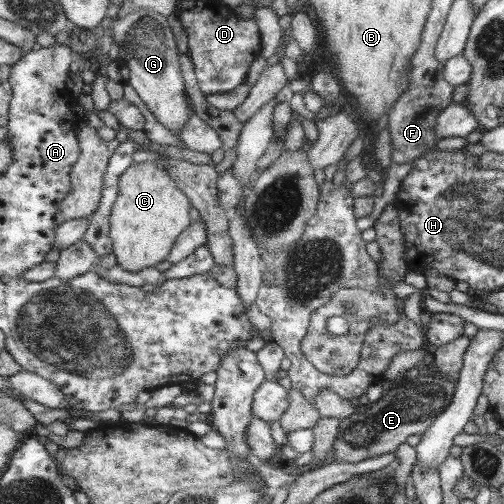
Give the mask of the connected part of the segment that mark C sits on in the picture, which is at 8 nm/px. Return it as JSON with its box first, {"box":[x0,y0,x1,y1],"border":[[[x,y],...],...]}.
{"box":[110,161,190,272],"border":[[[157,161],[132,162],[123,171],[119,187],[120,196],[110,219],[110,236],[114,243],[113,253],[116,256],[117,265],[129,272],[137,272],[143,268],[154,267],[155,264],[165,261],[170,249],[174,247],[174,241],[178,239],[179,232],[183,233],[190,226],[190,200],[182,190],[176,188],[175,181],[172,180],[170,174],[161,165],[157,165]]]}

